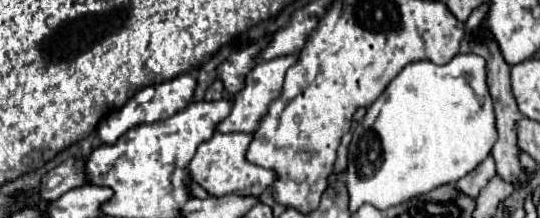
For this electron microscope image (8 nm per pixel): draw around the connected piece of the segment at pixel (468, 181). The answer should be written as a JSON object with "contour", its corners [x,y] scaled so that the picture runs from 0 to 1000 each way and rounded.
{"contour":[[[911,716],[900,725],[881,780],[874,780],[870,798],[863,798],[859,817],[852,817],[844,835],[844,872],[848,881],[859,881],[863,899],[870,908],[881,908],[889,890],[889,872],[904,844],[904,826],[919,798],[919,761],[915,761],[915,734]]]}

